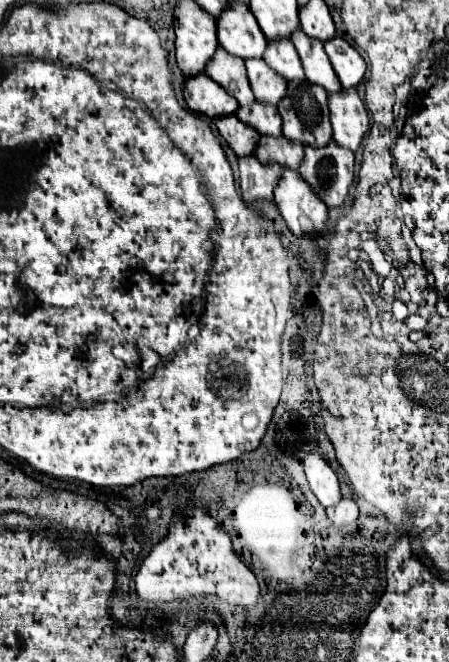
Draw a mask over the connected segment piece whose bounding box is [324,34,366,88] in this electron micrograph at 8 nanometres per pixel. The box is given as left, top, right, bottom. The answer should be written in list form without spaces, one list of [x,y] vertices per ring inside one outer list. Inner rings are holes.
[[[336,34],[334,38],[326,40],[324,50],[342,82],[342,88],[358,86],[358,82],[362,80],[362,76],[366,72],[366,62],[356,52],[356,48],[352,48],[342,36]]]

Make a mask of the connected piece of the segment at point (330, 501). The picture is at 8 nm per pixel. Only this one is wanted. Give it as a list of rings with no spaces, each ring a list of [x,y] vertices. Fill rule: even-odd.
[[[310,452],[304,456],[304,468],[306,468],[306,478],[310,482],[310,488],[320,500],[320,504],[324,508],[338,504],[342,494],[340,494],[338,478],[330,468],[330,464],[320,454]]]

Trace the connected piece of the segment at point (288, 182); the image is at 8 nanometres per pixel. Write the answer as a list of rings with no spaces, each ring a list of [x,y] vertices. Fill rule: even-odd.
[[[284,170],[276,188],[274,200],[280,208],[288,228],[300,236],[304,228],[300,228],[300,218],[308,218],[310,228],[304,232],[326,232],[326,204],[318,198],[318,194],[310,188],[310,184],[300,176],[298,170]]]

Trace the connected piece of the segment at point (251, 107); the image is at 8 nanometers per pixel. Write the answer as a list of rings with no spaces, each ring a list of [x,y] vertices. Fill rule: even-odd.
[[[254,100],[248,106],[240,106],[236,110],[236,116],[248,126],[254,126],[260,134],[282,136],[282,118],[278,118],[278,110],[272,104]]]

